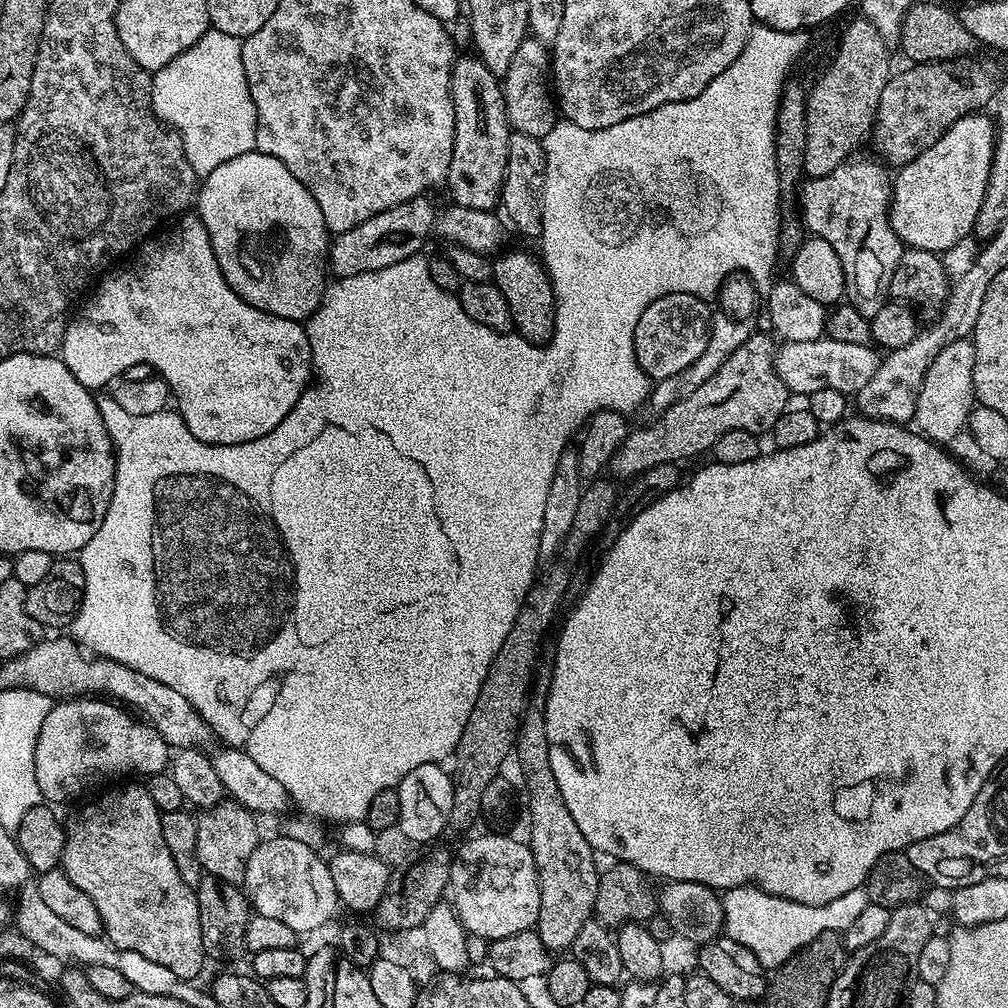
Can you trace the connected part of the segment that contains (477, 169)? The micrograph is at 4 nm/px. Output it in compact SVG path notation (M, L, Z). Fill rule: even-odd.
M457 55L452 61L452 101L454 150L446 181L446 188L452 191L451 203L457 208L491 212L501 203L507 170L510 129L504 112L504 89L478 55Z

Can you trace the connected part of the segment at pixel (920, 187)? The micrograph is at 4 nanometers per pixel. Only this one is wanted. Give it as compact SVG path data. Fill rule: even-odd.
M984 114L964 116L930 150L922 150L918 158L914 158L908 164L895 173L892 185L892 206L888 210L888 217L892 223L892 229L898 234L900 241L910 248L921 248L927 252L944 254L947 248L955 246L959 240L973 235L972 227L978 218L978 210L982 206L982 198L986 194L990 168L994 158L996 146L996 126L991 119Z

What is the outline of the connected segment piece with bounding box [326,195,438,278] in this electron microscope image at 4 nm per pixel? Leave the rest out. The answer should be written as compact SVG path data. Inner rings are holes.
M427 195L416 196L390 210L382 210L374 214L374 218L366 218L366 222L339 233L328 249L326 264L331 275L339 278L366 274L370 270L386 270L386 266L394 266L394 262L402 262L417 255L421 251L420 247L427 242L428 235L433 235L438 219L438 208L428 199Z

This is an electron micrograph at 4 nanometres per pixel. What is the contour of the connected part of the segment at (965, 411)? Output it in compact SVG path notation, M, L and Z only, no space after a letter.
M971 339L952 342L934 358L926 372L915 403L913 423L917 431L933 443L947 444L953 440L954 430L963 431L967 427L969 414L976 404L973 385L975 353Z

